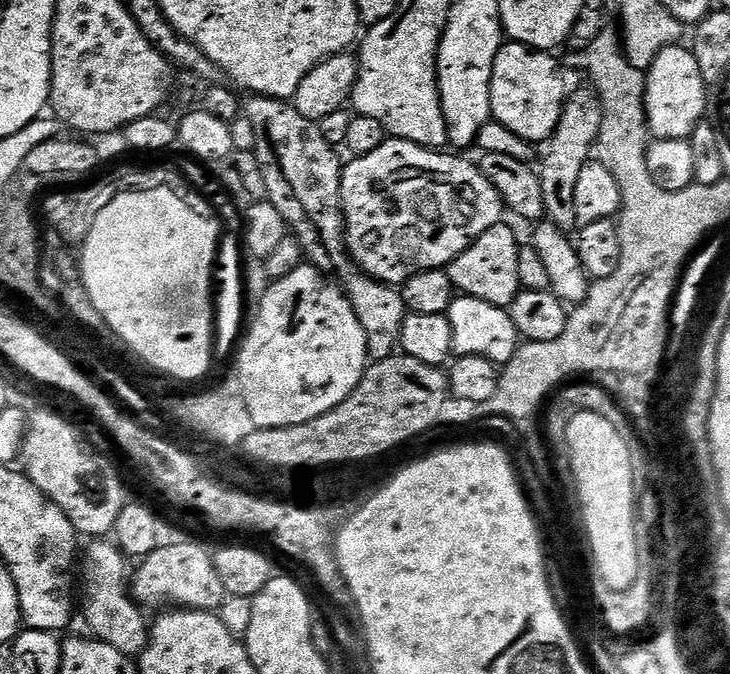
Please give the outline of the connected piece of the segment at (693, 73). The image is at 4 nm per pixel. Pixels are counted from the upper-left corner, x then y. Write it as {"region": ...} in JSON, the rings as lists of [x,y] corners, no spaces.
{"region":[[[672,44],[662,50],[646,73],[644,109],[649,133],[657,140],[687,140],[705,119],[709,108],[710,88],[702,78],[702,70],[698,70],[691,47]]]}

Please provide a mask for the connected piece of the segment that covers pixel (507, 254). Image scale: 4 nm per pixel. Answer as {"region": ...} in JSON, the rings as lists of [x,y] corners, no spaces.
{"region":[[[507,222],[495,224],[482,234],[462,253],[446,271],[452,280],[453,289],[465,296],[473,296],[482,302],[490,302],[495,308],[508,308],[522,290],[518,278],[518,254],[521,241],[516,241],[516,232]]]}

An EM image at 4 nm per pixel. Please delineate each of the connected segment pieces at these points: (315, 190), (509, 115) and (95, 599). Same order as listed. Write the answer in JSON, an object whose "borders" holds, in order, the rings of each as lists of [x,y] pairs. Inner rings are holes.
{"borders":[[[[249,95],[247,99],[242,104],[242,115],[253,124],[254,135],[258,137],[255,154],[262,166],[262,178],[266,178],[267,203],[274,205],[278,214],[282,214],[291,235],[295,236],[296,241],[302,246],[305,257],[312,267],[319,268],[325,274],[333,272],[337,276],[335,279],[344,297],[350,302],[354,314],[358,314],[362,330],[366,330],[369,361],[385,360],[399,349],[402,322],[410,313],[404,305],[403,295],[395,287],[382,284],[360,271],[348,254],[348,243],[344,240],[344,211],[340,205],[342,159],[340,160],[339,154],[336,153],[339,151],[330,142],[326,142],[326,138],[322,138],[322,130],[317,121],[298,114],[295,103],[274,100],[269,96]]],[[[508,42],[498,50],[498,58],[494,58],[494,74],[490,82],[492,120],[529,142],[551,140],[564,109],[566,88],[564,92],[564,80],[552,56],[555,55],[544,50]]],[[[94,540],[89,544],[80,560],[84,594],[82,610],[84,620],[91,630],[89,633],[104,644],[114,646],[124,656],[138,658],[148,646],[150,626],[144,618],[143,609],[131,597],[130,580],[126,574],[127,557],[111,541]]]]}

